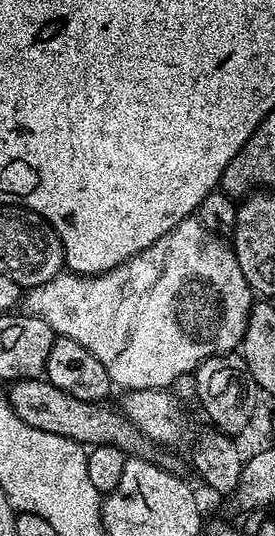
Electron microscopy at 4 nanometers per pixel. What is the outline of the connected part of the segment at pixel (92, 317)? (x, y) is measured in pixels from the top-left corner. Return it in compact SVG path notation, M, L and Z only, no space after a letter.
M192 215L179 223L173 231L169 231L164 237L155 241L153 247L141 251L136 257L130 257L123 265L110 269L108 273L97 273L94 277L84 277L82 273L60 271L56 277L45 283L30 286L21 301L22 312L28 317L39 317L45 323L49 323L49 327L56 335L81 343L81 347L88 349L103 364L112 386L119 388L120 385L123 391L167 389L174 386L177 375L195 373L198 366L210 357L230 354L232 351L238 350L243 339L243 332L247 330L247 316L251 314L253 290L247 286L245 275L241 275L241 267L235 258L234 248L228 242L226 245L223 241L226 240L220 234L208 230L198 216Z

